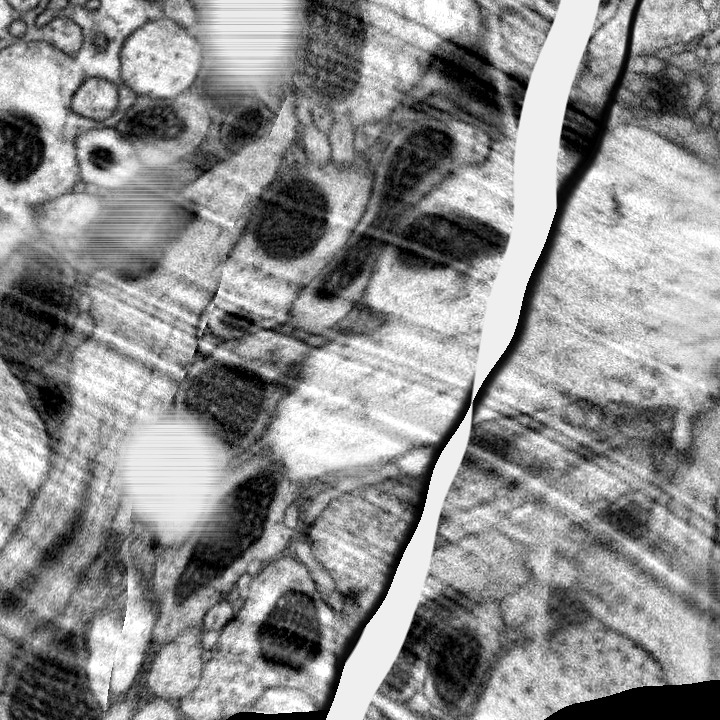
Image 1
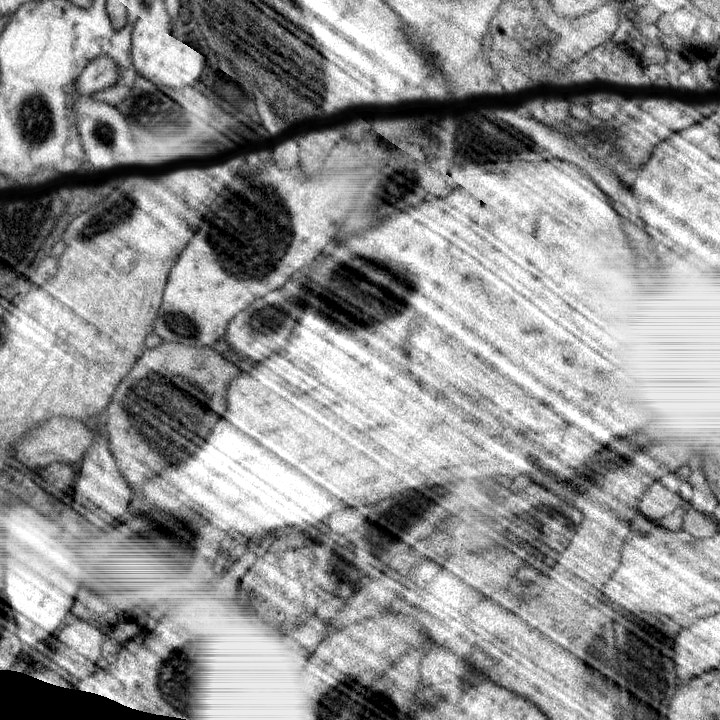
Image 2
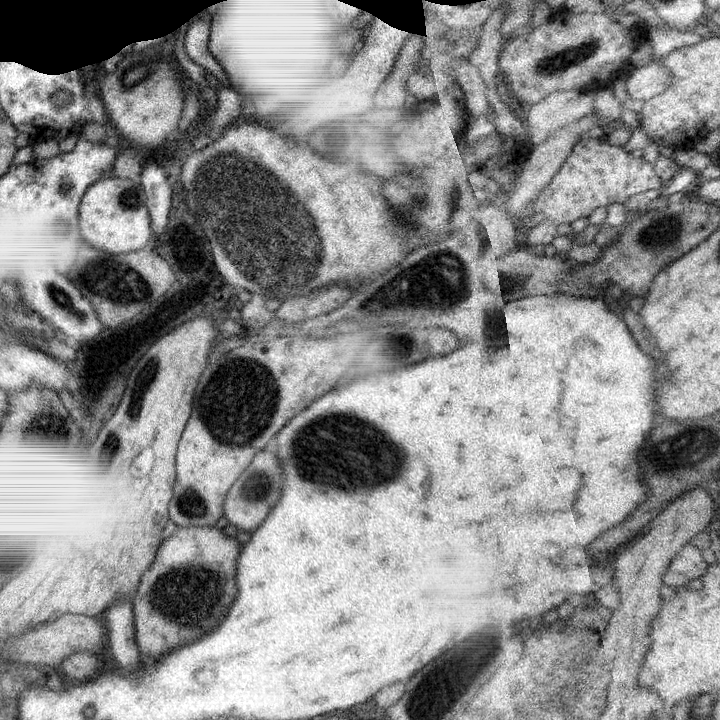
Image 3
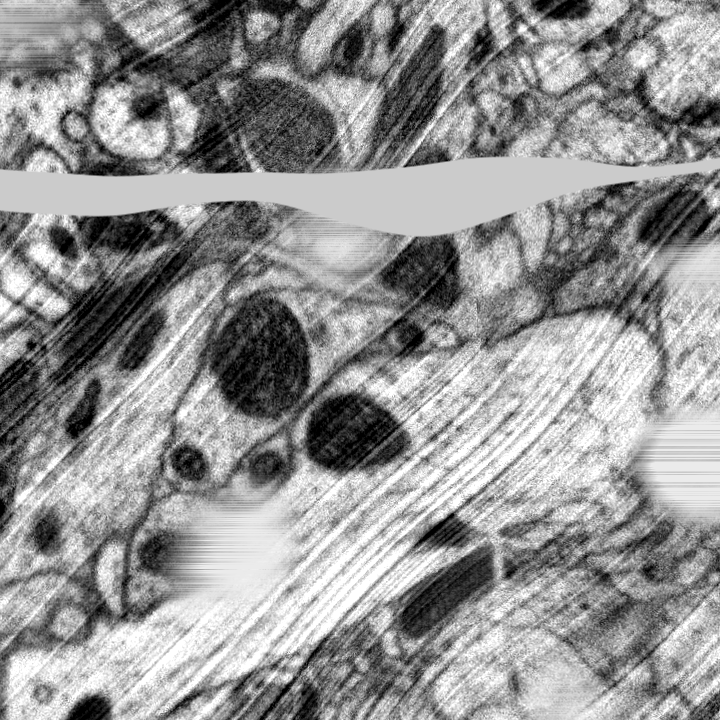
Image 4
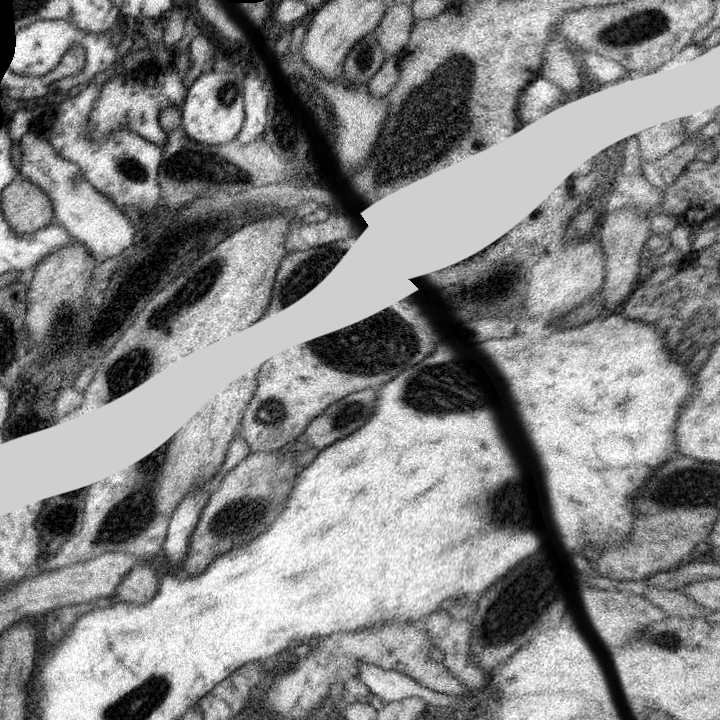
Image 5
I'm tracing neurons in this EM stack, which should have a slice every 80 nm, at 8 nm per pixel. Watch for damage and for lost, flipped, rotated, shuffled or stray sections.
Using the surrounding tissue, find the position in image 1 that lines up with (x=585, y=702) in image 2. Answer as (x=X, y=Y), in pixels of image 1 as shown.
(x=684, y=633)

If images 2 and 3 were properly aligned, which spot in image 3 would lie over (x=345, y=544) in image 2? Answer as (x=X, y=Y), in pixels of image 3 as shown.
(x=391, y=719)

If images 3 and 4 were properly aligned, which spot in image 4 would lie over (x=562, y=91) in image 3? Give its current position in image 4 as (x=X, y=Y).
(x=573, y=35)

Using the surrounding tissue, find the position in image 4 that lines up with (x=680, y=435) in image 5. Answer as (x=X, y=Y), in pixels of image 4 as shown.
(x=648, y=409)

